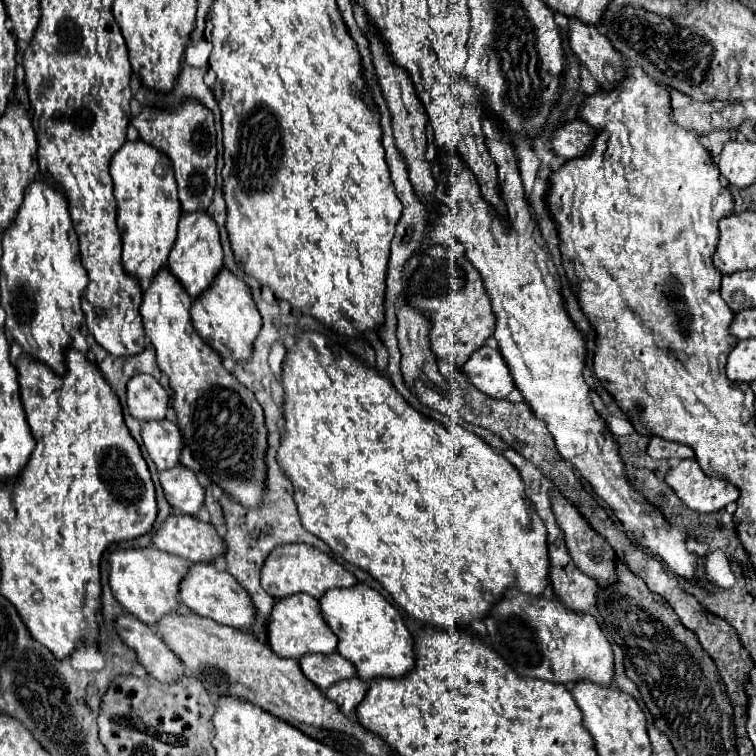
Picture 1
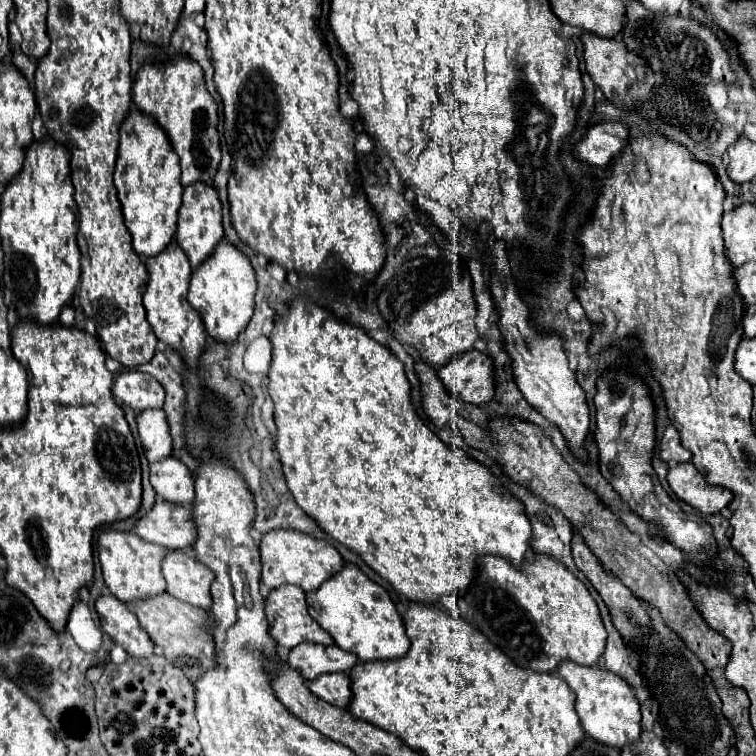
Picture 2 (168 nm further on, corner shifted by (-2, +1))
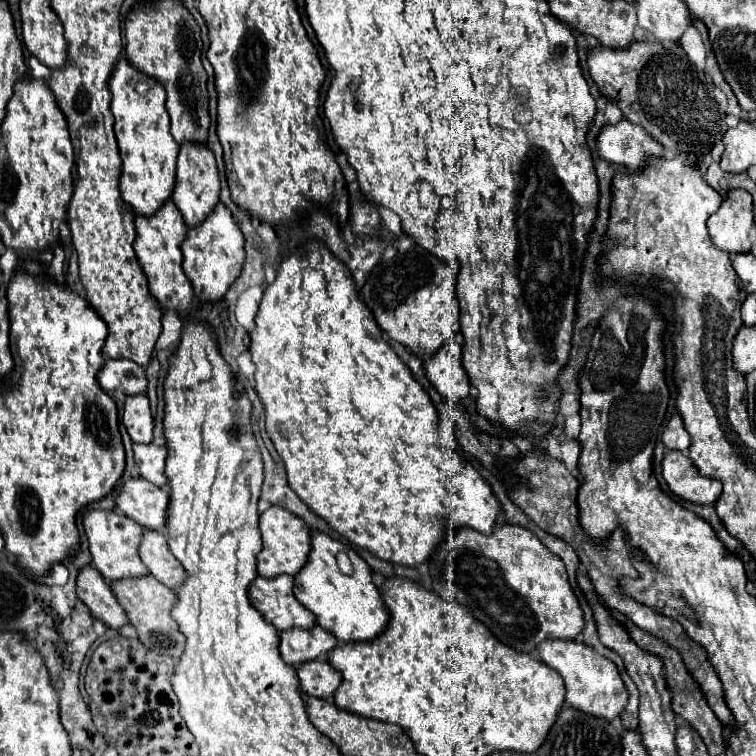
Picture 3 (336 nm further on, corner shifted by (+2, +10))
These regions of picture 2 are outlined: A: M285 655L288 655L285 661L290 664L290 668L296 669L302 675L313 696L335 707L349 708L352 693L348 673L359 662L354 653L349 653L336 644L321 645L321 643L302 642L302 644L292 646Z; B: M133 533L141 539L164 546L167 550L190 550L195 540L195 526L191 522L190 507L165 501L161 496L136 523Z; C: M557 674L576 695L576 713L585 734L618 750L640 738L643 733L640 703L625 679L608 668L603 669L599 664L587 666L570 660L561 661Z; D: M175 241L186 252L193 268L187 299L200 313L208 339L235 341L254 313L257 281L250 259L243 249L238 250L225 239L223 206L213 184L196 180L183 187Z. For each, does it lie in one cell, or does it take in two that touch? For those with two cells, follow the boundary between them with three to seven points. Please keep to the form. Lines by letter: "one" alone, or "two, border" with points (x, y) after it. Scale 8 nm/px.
A: two, border (347, 673), (341, 671), (324, 672), (307, 682)
B: one
C: one
D: two, border (224, 238), (217, 243), (208, 256), (193, 268)

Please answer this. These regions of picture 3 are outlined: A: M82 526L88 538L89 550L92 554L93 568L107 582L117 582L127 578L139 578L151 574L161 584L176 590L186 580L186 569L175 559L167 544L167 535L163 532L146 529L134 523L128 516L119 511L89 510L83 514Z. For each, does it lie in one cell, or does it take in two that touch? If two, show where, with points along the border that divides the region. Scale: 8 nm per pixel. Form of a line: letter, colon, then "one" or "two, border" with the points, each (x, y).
A: two, border (143, 531), (138, 545), (138, 555), (150, 573)

